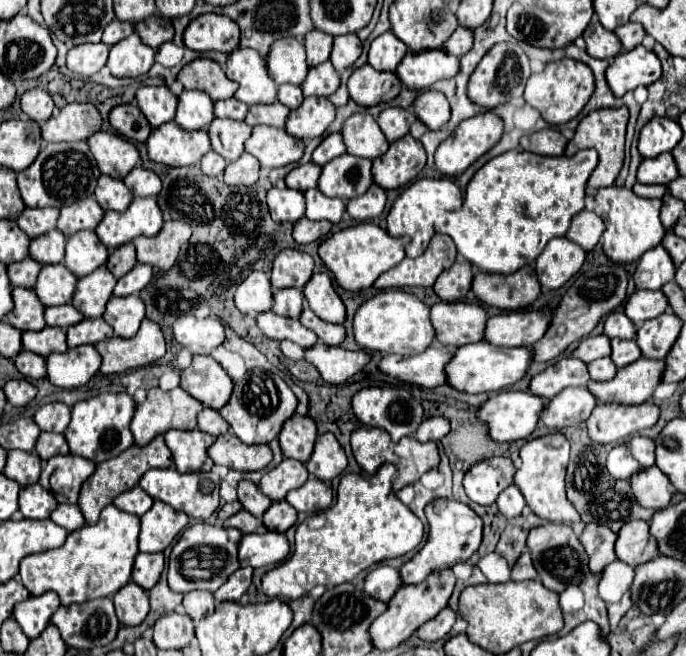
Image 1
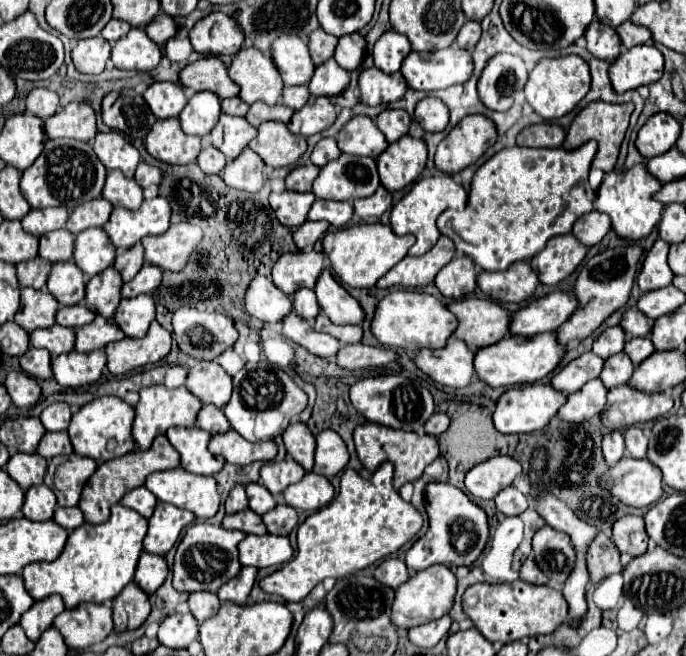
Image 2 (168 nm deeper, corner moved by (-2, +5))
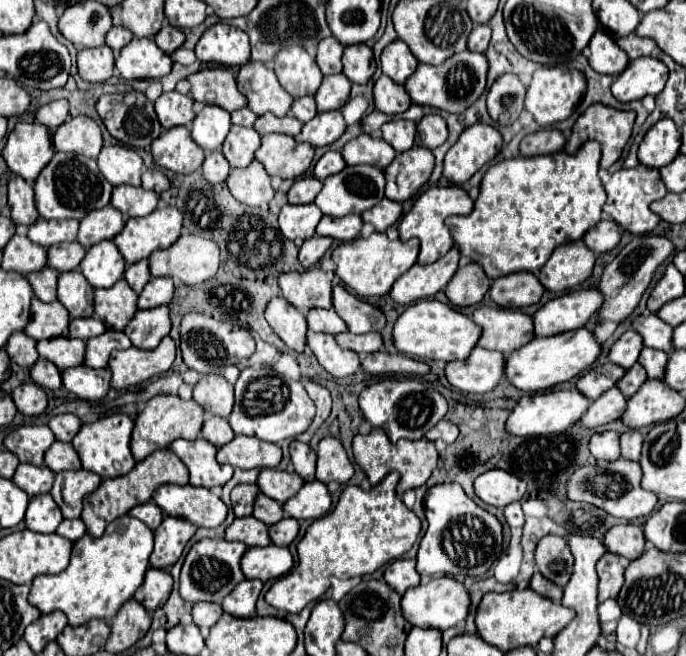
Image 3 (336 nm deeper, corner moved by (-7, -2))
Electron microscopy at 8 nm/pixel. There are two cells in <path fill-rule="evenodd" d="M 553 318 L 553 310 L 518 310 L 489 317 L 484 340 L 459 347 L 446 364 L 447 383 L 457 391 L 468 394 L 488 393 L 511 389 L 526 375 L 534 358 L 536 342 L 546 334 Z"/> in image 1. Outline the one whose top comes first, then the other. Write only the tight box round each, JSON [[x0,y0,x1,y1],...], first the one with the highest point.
[[484,310,553,347],[446,341,534,394]]

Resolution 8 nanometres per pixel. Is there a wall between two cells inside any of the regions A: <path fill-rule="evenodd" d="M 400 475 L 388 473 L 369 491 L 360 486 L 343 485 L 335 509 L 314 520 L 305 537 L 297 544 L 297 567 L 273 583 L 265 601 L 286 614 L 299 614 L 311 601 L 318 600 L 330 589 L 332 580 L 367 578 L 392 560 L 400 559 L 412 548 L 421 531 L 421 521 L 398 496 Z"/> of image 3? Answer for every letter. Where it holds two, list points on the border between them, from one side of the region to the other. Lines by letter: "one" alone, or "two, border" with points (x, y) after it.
A: one

